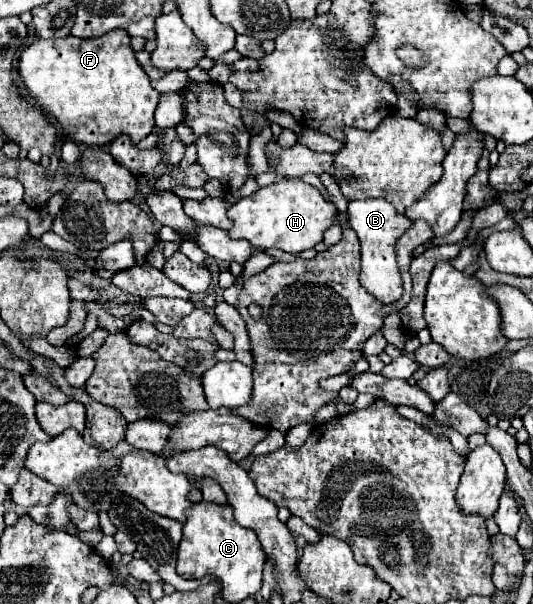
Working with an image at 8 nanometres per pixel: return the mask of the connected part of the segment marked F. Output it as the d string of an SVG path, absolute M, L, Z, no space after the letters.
M122 29L110 31L96 39L78 39L74 35L48 41L38 39L22 49L18 75L36 105L42 107L44 113L52 115L60 123L60 127L80 145L102 147L106 143L112 143L114 137L120 135L128 135L136 145L140 139L154 131L154 111L158 107L160 93L150 85L150 79L138 65L130 47L130 35L122 33Z

